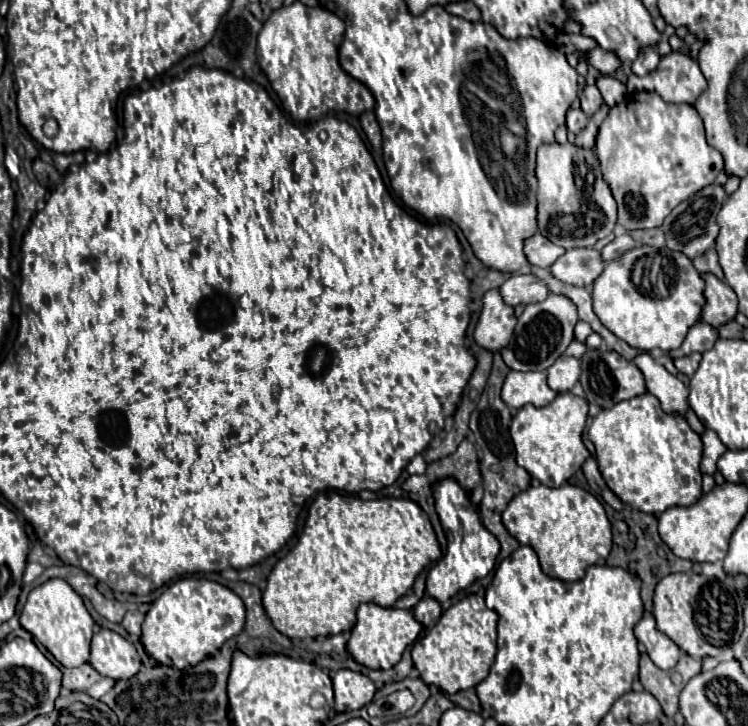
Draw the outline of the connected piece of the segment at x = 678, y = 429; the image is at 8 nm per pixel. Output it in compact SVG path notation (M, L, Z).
M649 391L621 401L611 409L603 409L591 423L587 437L595 445L599 471L607 487L627 505L643 513L663 513L673 505L693 505L701 497L701 471L699 471L699 451L703 445L699 435L689 429L689 423L679 413L665 413L659 405L659 399Z

